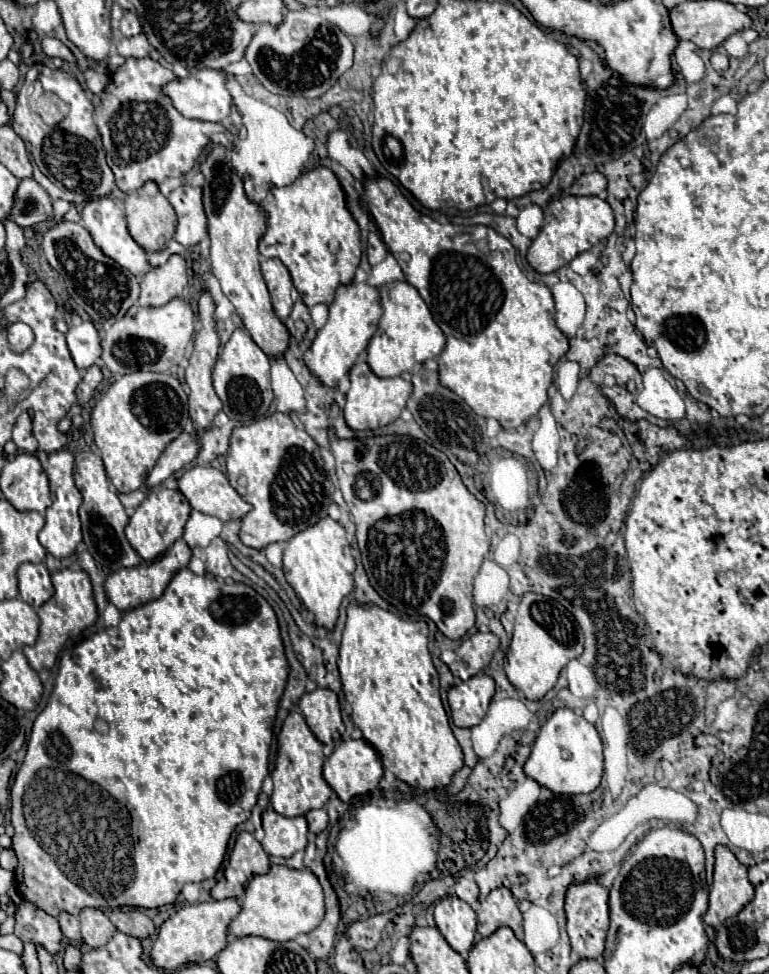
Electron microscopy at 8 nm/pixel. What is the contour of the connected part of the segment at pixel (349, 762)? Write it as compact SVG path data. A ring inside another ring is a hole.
M363 738L361 740L345 740L325 760L323 778L327 780L327 784L337 792L337 796L343 802L349 802L353 796L371 792L379 786L379 780L383 778L383 764L381 764L377 750L367 740L363 740Z

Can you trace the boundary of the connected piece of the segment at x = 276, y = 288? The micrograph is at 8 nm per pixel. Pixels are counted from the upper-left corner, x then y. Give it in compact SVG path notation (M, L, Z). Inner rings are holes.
M263 258L261 260L261 272L263 272L263 278L267 282L275 314L281 320L285 320L291 314L291 308L293 308L293 298L291 298L293 282L291 282L289 270L277 258L271 258L271 260Z

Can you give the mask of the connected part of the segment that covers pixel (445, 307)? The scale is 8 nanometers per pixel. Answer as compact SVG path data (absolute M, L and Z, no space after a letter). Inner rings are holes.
M373 178L373 180L367 180L361 188L361 200L367 204L367 210L369 214L375 218L379 230L381 230L381 238L385 242L385 246L391 250L391 254L395 256L395 260L399 262L401 270L407 274L407 282L413 284L419 294L423 296L423 300L427 302L435 322L439 324L439 328L445 332L445 338L447 338L447 344L439 356L439 378L441 378L441 384L447 386L449 390L453 390L457 396L461 396L477 414L485 416L485 418L495 418L499 420L499 424L507 430L515 430L517 426L525 424L531 416L535 416L539 412L539 408L547 402L547 390L553 382L553 368L557 364L557 360L569 350L569 340L567 336L557 328L555 324L555 304L553 304L553 294L551 290L545 286L545 284L537 284L537 282L529 282L527 274L519 268L517 264L517 250L513 248L513 244L503 238L501 234L497 234L495 230L491 230L489 226L453 226L453 224L439 224L437 220L417 212L411 202L405 198L405 194L399 190L399 186L395 186L391 180L387 178ZM479 240L485 240L487 242L487 252L481 252L477 248L477 242Z

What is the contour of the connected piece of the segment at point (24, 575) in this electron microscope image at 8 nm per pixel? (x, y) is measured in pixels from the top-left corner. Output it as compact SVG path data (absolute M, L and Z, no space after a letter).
M21 564L17 570L19 580L19 596L33 608L39 608L43 602L47 602L53 594L51 574L45 568L45 564Z

